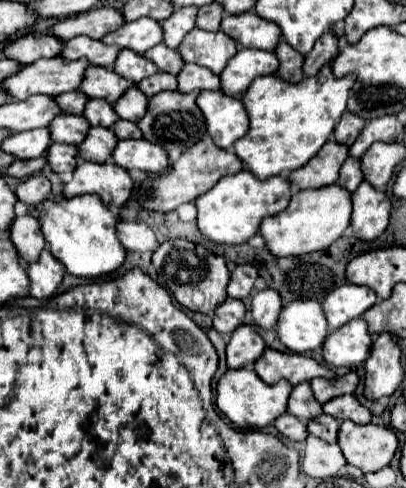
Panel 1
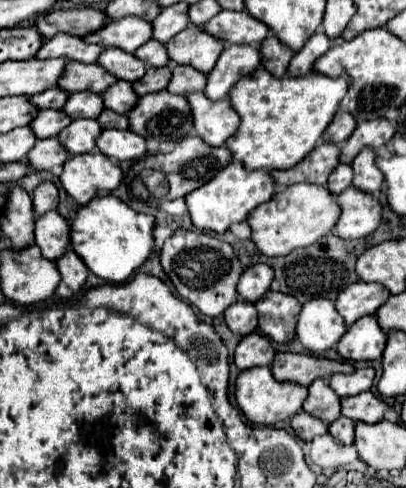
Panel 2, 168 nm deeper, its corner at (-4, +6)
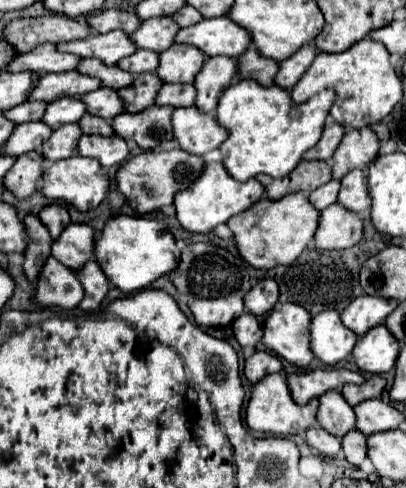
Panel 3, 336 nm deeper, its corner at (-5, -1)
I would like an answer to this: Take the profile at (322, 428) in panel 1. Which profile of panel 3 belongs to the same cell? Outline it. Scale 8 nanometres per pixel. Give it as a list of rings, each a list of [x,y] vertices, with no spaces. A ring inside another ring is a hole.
[[[358,430],[354,432],[348,432],[344,438],[342,438],[342,450],[344,450],[344,456],[350,464],[358,466],[364,458],[366,458],[366,436],[360,434]]]

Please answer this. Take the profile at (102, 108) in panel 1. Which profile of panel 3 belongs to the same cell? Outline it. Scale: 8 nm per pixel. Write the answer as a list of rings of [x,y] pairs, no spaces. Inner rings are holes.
[[[60,98],[46,106],[44,112],[44,124],[48,124],[52,130],[60,128],[62,124],[78,122],[86,114],[84,104],[78,98]]]

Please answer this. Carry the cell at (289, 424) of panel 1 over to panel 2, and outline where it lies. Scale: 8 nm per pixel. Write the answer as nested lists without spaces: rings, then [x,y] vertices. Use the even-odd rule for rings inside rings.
[[[299,411],[295,417],[291,417],[291,427],[293,427],[295,435],[303,441],[311,441],[313,437],[327,433],[327,423],[311,417],[305,411]]]

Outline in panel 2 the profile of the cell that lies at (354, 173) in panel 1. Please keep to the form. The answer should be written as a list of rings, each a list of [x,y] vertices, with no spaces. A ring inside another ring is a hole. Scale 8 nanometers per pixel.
[[[341,163],[329,177],[329,183],[327,183],[327,189],[333,193],[333,195],[339,195],[343,189],[347,189],[353,181],[353,169],[347,165],[347,163]]]

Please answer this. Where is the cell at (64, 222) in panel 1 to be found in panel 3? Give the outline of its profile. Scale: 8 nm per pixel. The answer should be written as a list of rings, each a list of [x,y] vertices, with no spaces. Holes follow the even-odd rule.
[[[114,216],[106,222],[102,238],[96,240],[94,260],[100,264],[100,268],[114,286],[130,294],[144,290],[160,276],[170,274],[180,260],[180,250],[168,224],[164,232],[164,226],[158,220],[138,216]]]

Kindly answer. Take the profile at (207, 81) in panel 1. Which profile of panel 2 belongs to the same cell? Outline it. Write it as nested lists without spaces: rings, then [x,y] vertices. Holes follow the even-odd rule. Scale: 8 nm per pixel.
[[[177,65],[173,69],[173,77],[171,83],[167,85],[167,91],[177,95],[187,95],[191,91],[203,91],[205,85],[207,85],[207,73],[191,69],[191,65]]]

